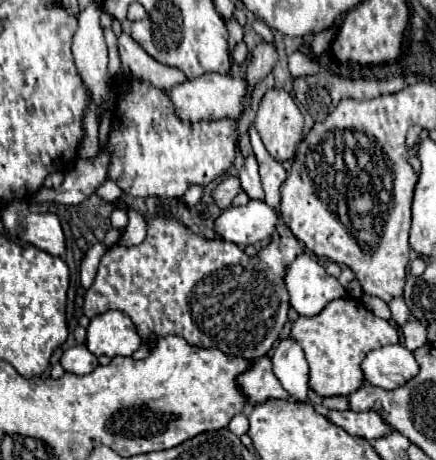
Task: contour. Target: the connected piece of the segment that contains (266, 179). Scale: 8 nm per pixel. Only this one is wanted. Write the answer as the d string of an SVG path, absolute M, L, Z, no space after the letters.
M251 125L248 129L250 143L255 156L257 156L257 162L259 164L259 174L261 174L261 184L263 184L263 190L265 190L265 202L273 208L279 208L281 204L281 194L279 194L279 188L281 184L287 180L287 170L275 162L269 154L257 133L255 127Z

